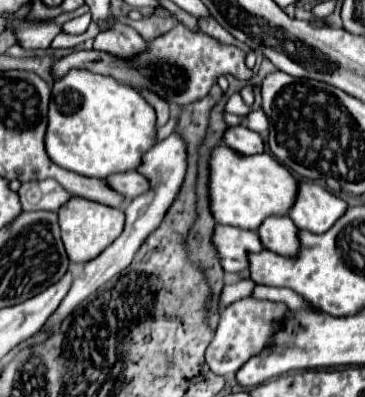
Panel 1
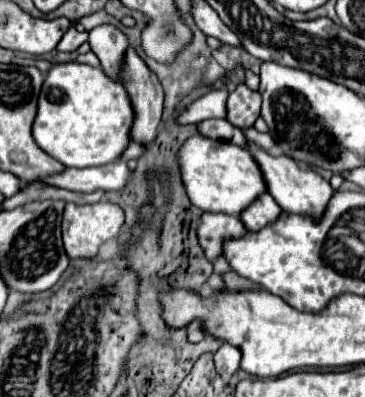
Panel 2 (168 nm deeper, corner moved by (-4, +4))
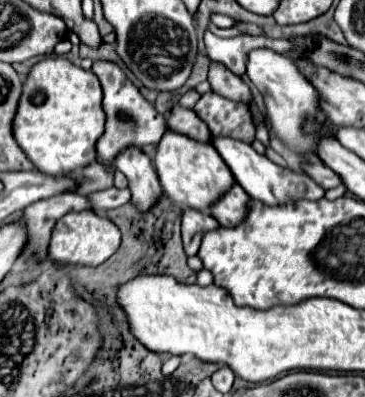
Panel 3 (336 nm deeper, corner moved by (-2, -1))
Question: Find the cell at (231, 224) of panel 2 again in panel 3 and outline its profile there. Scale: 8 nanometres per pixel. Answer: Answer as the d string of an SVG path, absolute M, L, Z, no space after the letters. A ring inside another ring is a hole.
M185 209L183 211L183 247L187 255L197 255L201 239L207 231L219 229L219 221L211 213Z

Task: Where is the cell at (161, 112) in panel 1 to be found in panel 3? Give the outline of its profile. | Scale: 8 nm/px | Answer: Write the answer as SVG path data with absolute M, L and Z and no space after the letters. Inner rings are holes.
M158 143L142 147L133 145L133 147L125 147L115 157L115 167L121 173L125 173L125 177L129 179L129 189L131 189L131 195L133 195L131 199L141 209L151 207L161 195L159 177L157 177L155 165L151 161L151 157L154 157L157 147Z

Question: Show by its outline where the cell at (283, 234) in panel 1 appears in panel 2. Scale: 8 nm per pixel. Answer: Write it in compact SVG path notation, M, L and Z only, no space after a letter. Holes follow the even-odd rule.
M261 194L255 202L251 202L251 206L247 206L247 210L243 210L243 214L239 214L239 218L247 230L259 230L271 224L279 214L281 208L277 202L269 194Z

